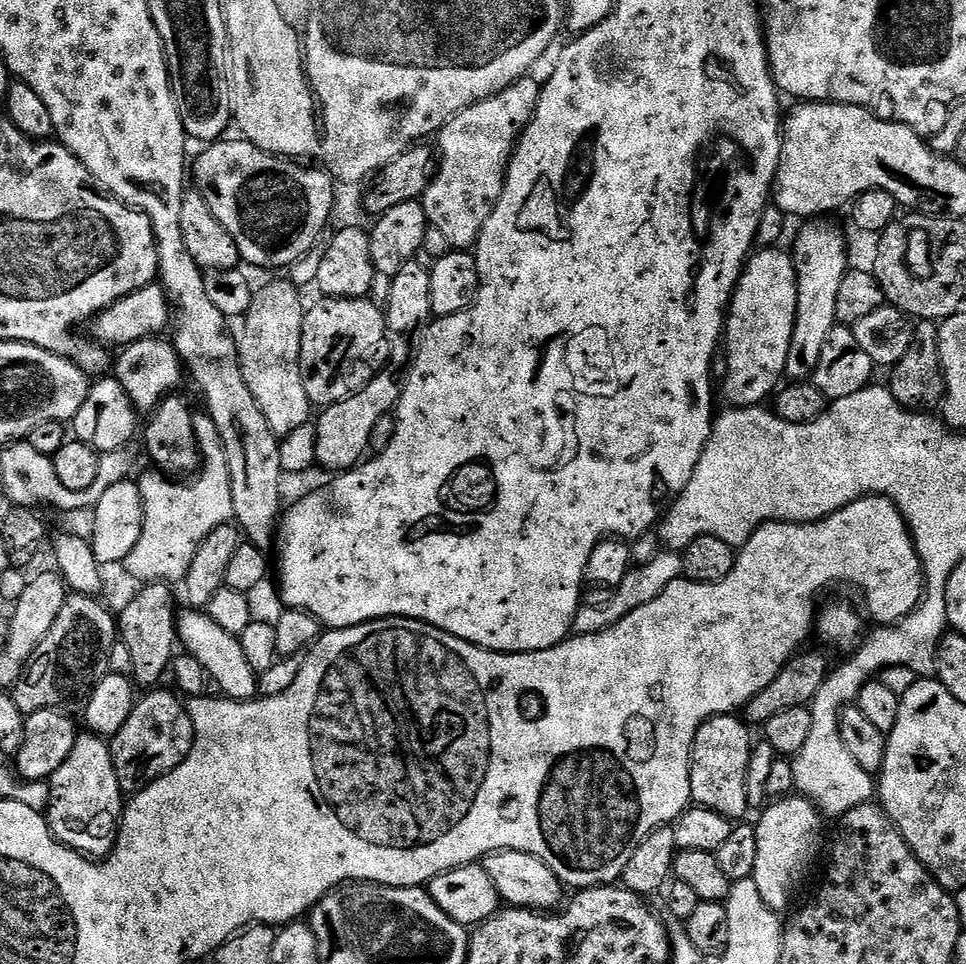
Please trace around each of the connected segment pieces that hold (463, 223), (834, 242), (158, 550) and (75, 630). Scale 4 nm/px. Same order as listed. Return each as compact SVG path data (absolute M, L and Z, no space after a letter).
M531 75L521 76L510 86L506 86L506 90L502 90L482 102L466 106L466 110L445 120L444 125L440 128L438 167L430 186L424 191L422 203L430 227L440 231L446 237L449 249L468 250L475 245L482 226L486 226L486 218L490 218L492 207L496 205L502 194L504 179L508 173L508 164L512 160L512 154L516 151L516 144L520 141L525 126L532 119L536 101L540 99L541 81L532 79Z
M808 222L796 236L790 247L790 255L796 267L796 289L798 306L794 318L794 330L790 338L790 351L786 353L784 376L792 382L811 381L818 366L818 357L822 354L822 345L830 330L838 327L834 309L838 299L838 289L842 278L848 273L848 244L844 236L832 224Z
M207 414L197 415L194 419L196 443L202 453L202 463L195 473L194 478L187 482L177 482L159 470L148 470L144 477L139 477L138 483L141 490L141 500L144 503L144 521L142 534L138 544L131 550L129 556L123 560L123 567L128 567L128 572L136 582L180 582L190 570L190 562L194 562L194 554L198 554L198 546L218 526L229 523L233 519L232 487L230 474L226 466L226 454L218 434L218 426Z
M69 595L68 601L58 613L58 622L50 626L50 634L42 638L42 642L34 650L34 654L28 659L28 665L16 679L10 689L14 702L18 702L18 710L28 717L30 714L38 714L38 710L61 709L69 714L81 711L88 702L93 688L105 675L109 673L108 659L110 650L118 639L118 620L106 605L103 599L94 596Z

